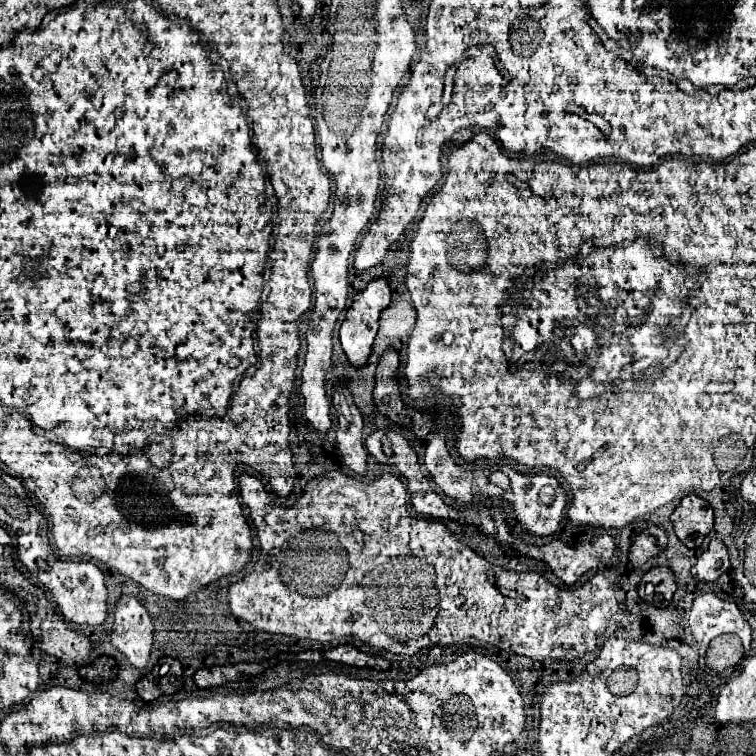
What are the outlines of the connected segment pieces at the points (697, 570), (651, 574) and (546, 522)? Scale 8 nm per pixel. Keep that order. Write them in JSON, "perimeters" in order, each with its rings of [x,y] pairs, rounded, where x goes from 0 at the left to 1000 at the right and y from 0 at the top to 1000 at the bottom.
{"perimeters":[[[[940,713],[938,724],[925,734],[919,750],[914,753],[914,761],[927,769],[946,769],[956,755],[964,750],[964,737],[956,716]]],[[[864,750],[864,753],[858,753],[848,766],[848,774],[851,771],[861,771],[866,776],[864,787],[851,787],[848,784],[848,792],[858,795],[866,803],[882,803],[888,798],[888,790],[893,784],[893,779],[896,779],[893,758],[885,750]]],[[[673,618],[671,631],[676,636],[676,649],[671,649],[673,655],[668,660],[679,668],[681,687],[705,708],[734,705],[747,681],[747,673],[750,673],[750,649],[739,642],[739,636],[721,626],[687,626],[687,623],[679,623],[676,618]]]]}

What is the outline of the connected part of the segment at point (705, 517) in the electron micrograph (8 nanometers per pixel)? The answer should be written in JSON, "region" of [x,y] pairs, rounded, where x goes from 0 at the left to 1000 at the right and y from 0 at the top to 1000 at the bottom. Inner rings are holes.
{"region":[[[909,655],[901,660],[888,681],[893,708],[909,724],[925,724],[930,710],[943,700],[943,673],[925,655]]]}

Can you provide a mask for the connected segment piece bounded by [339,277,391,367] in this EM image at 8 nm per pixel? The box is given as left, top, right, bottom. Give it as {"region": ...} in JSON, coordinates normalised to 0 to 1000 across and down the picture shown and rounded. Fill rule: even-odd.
{"region":[[[499,366],[493,369],[480,385],[475,385],[467,396],[467,403],[459,409],[456,425],[451,430],[451,459],[459,470],[459,475],[470,483],[470,485],[480,485],[485,480],[485,472],[491,467],[491,456],[493,448],[499,443],[499,422],[501,414],[517,401],[517,382],[515,382],[515,366]]]}

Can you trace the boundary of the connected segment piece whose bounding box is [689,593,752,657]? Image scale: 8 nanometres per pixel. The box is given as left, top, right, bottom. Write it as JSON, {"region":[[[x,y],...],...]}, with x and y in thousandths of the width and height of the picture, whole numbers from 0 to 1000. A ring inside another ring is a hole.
{"region":[[[933,784],[919,792],[911,811],[911,829],[922,853],[925,866],[933,869],[938,851],[951,840],[975,840],[985,861],[992,860],[995,832],[967,795],[956,795],[943,784]]]}

